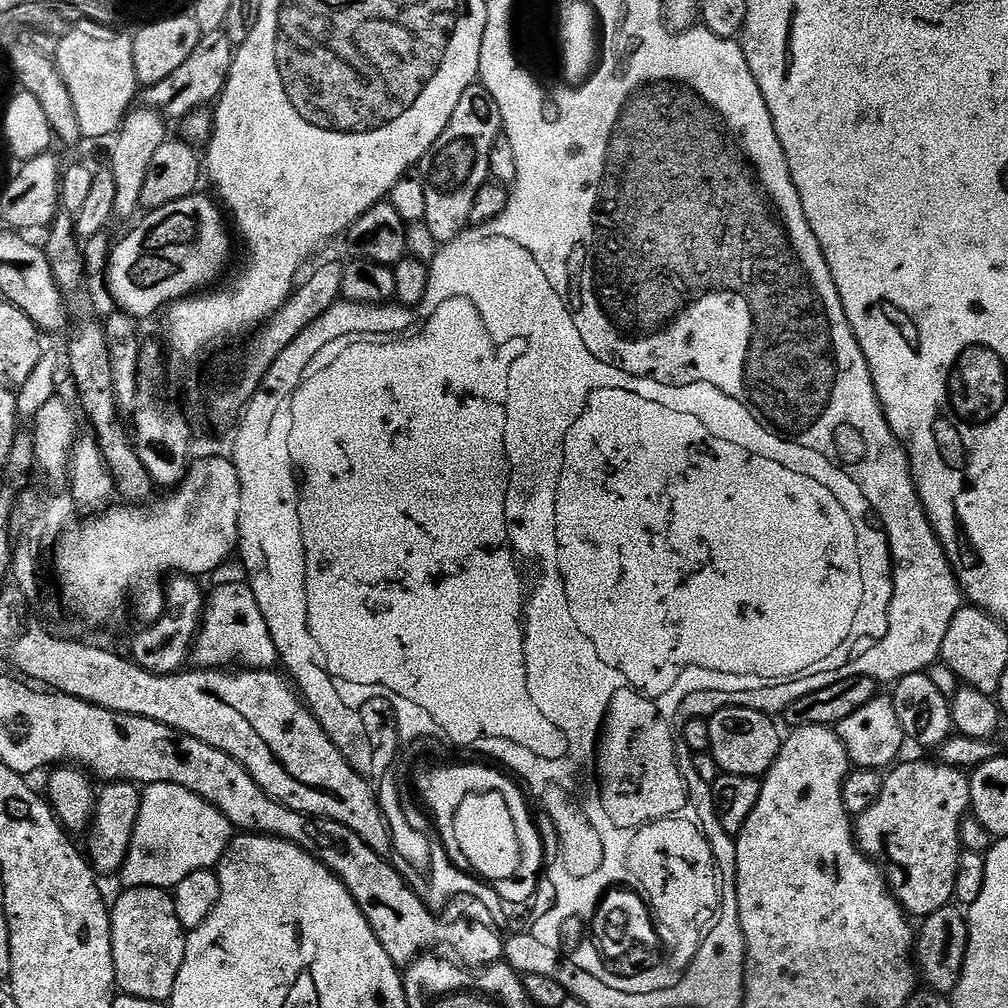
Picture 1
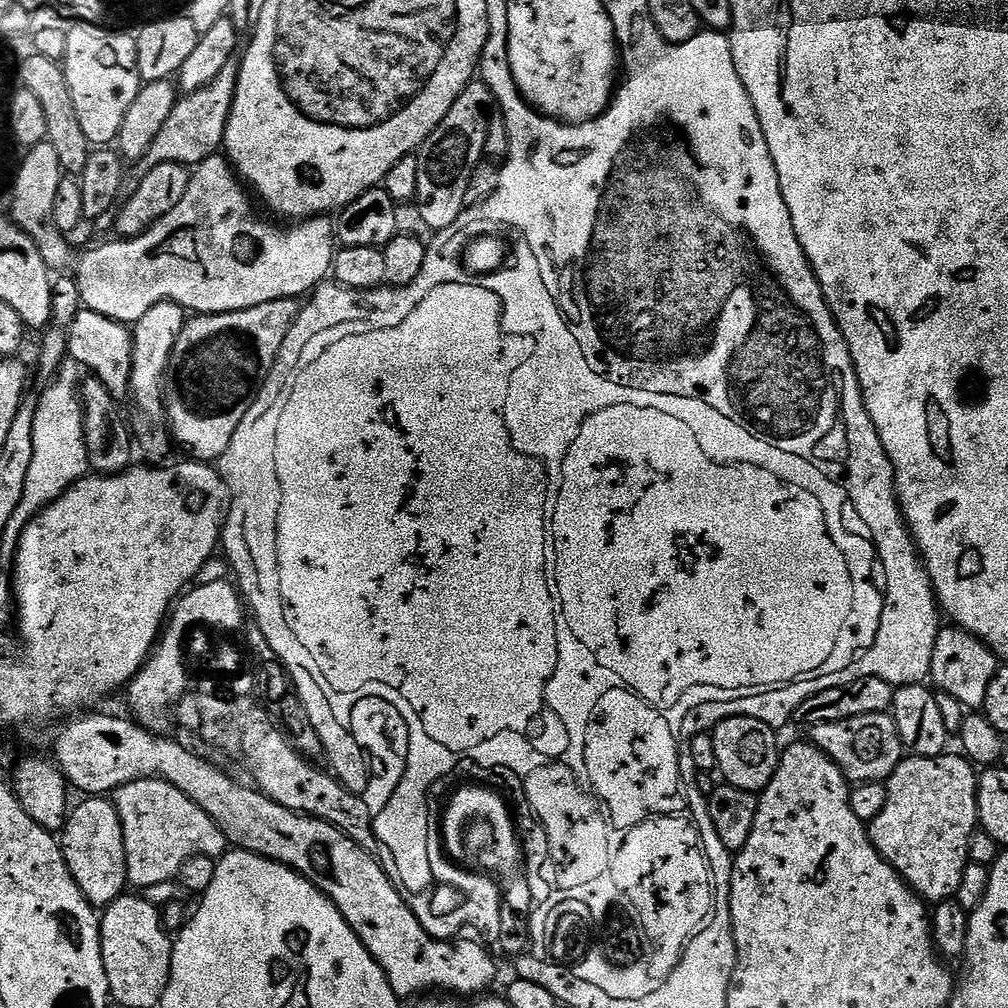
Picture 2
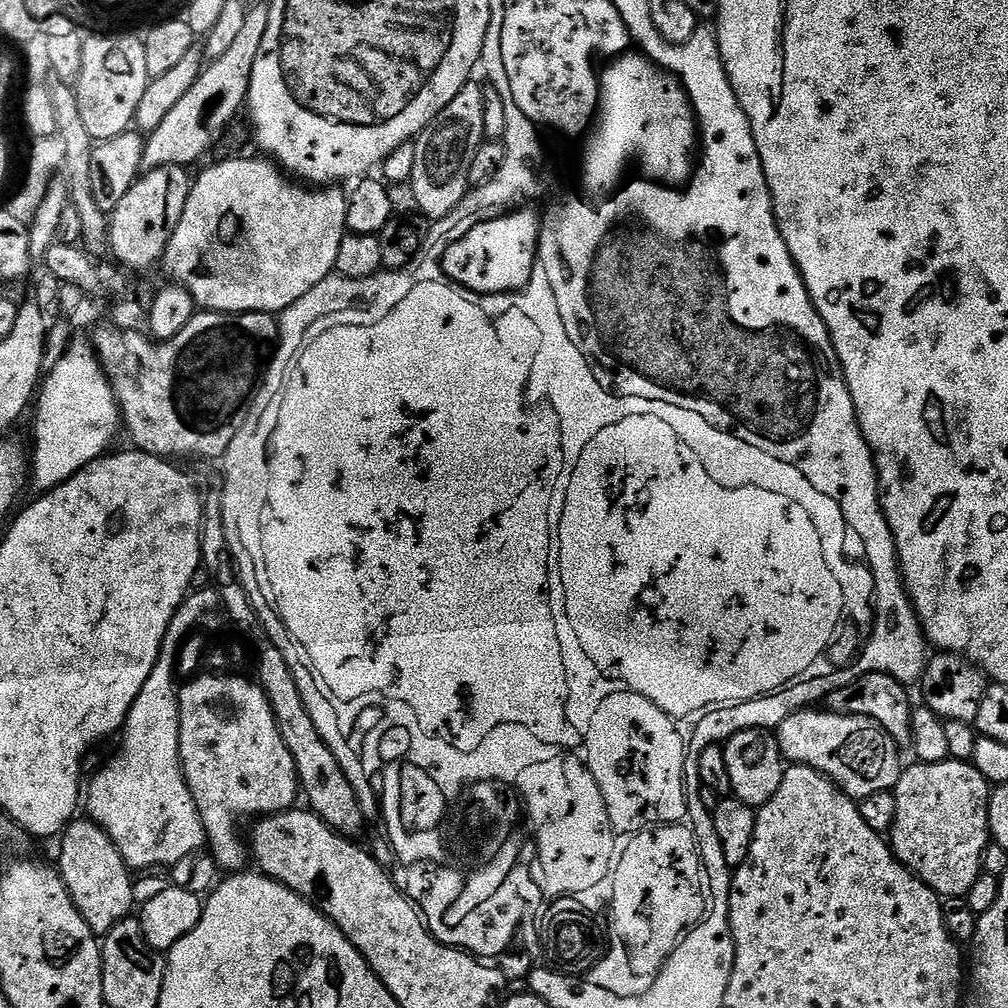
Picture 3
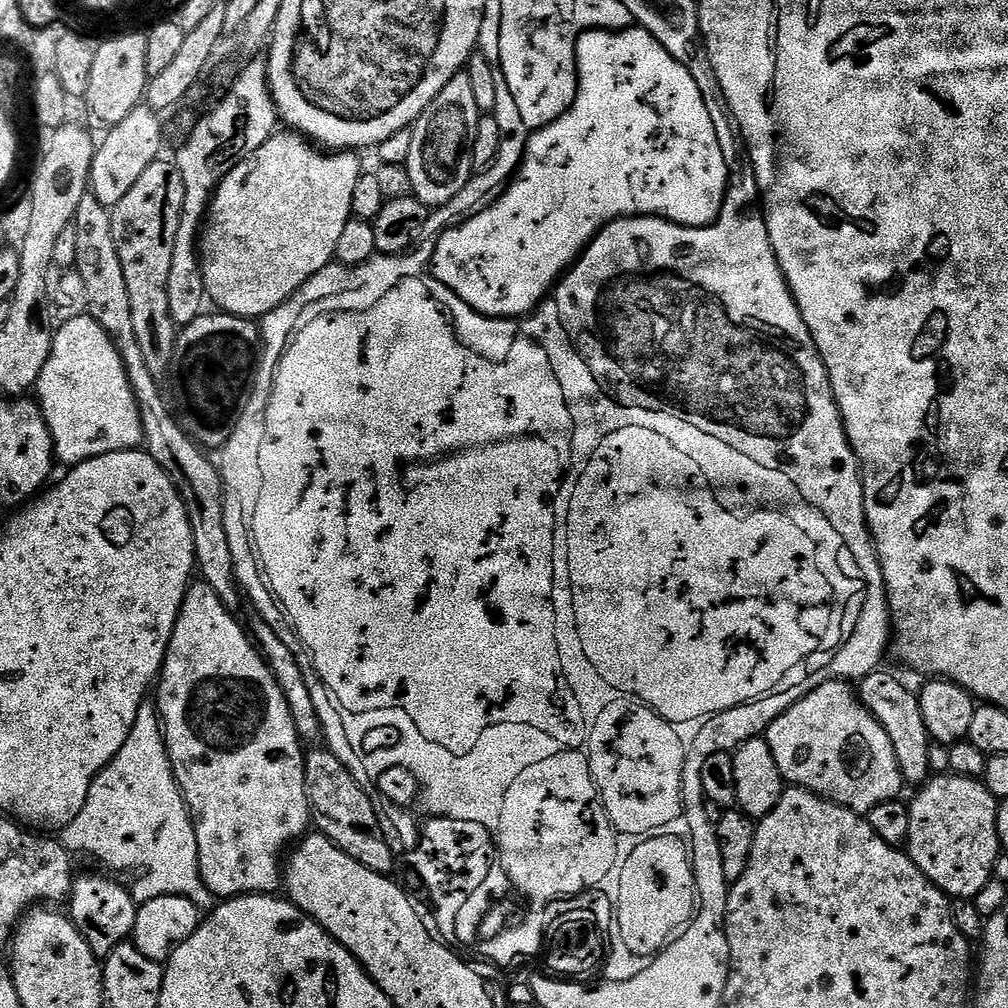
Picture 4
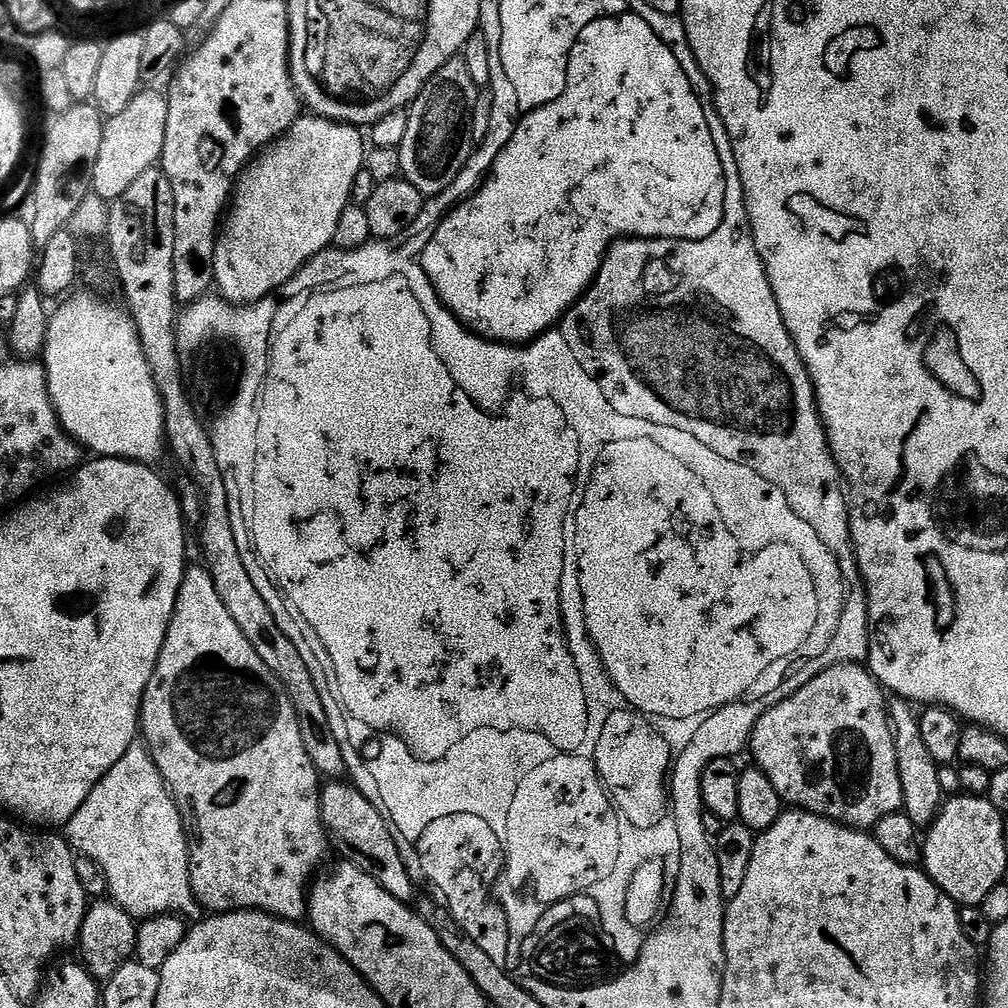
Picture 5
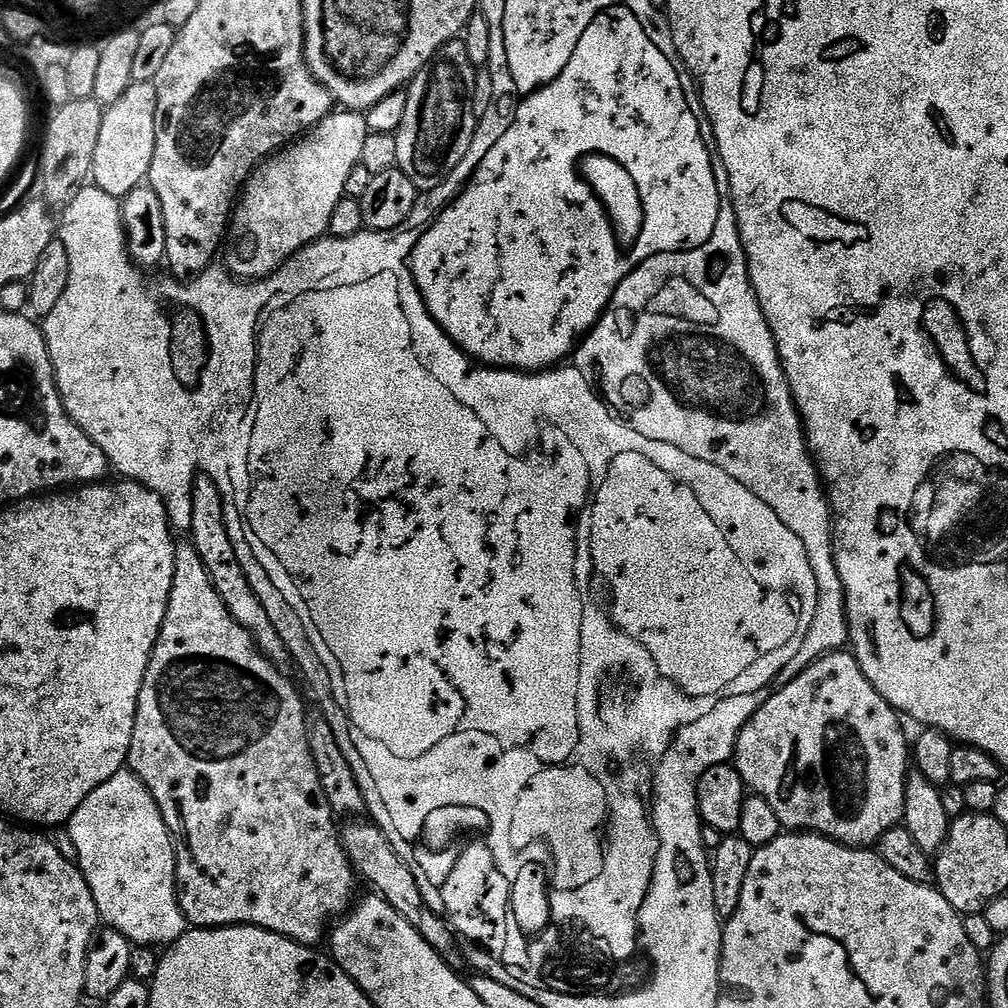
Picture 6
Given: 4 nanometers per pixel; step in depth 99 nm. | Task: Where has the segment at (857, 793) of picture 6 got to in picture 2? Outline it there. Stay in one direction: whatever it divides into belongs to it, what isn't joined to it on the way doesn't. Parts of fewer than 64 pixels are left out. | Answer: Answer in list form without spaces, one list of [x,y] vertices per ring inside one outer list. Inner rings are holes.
[[[883,712],[818,724],[811,732],[811,743],[823,750],[839,766],[844,772],[844,777],[853,785],[875,780],[887,781],[906,752],[895,720]]]

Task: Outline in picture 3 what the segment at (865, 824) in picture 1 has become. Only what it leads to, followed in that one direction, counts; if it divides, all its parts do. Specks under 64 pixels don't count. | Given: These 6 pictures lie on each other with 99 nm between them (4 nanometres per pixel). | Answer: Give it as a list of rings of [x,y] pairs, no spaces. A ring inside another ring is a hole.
[[[947,759],[933,764],[923,764],[921,762],[913,762],[908,768],[905,767],[900,773],[900,781],[896,783],[894,789],[896,801],[898,802],[898,815],[894,817],[894,826],[890,833],[890,847],[897,860],[901,864],[912,871],[913,874],[921,880],[922,883],[930,885],[934,889],[936,895],[941,898],[964,898],[967,897],[970,886],[974,886],[974,882],[979,878],[984,866],[984,851],[990,842],[990,833],[988,830],[988,799],[992,797],[992,788],[988,780],[982,778],[982,774],[978,774],[978,770],[972,763],[967,760]]]

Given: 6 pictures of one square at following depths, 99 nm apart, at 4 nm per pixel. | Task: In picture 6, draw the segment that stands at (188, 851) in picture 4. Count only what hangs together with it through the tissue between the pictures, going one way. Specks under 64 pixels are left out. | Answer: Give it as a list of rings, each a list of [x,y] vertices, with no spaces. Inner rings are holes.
[[[125,766],[121,772],[114,774],[114,778],[110,778],[110,782],[102,782],[102,786],[98,786],[98,790],[94,790],[94,794],[90,794],[90,798],[86,798],[86,802],[82,802],[82,806],[78,806],[78,810],[74,810],[74,814],[67,822],[66,831],[68,831],[69,838],[72,839],[72,848],[76,851],[75,859],[80,865],[80,872],[86,878],[86,882],[94,894],[98,914],[107,927],[118,930],[118,934],[125,936],[133,946],[157,946],[156,944],[171,946],[177,940],[182,939],[190,925],[178,902],[176,893],[176,843],[172,841],[172,831],[166,826],[166,818],[162,818],[162,814],[158,810],[158,802],[154,802],[150,790],[144,785],[138,774],[134,774],[131,768]]]

